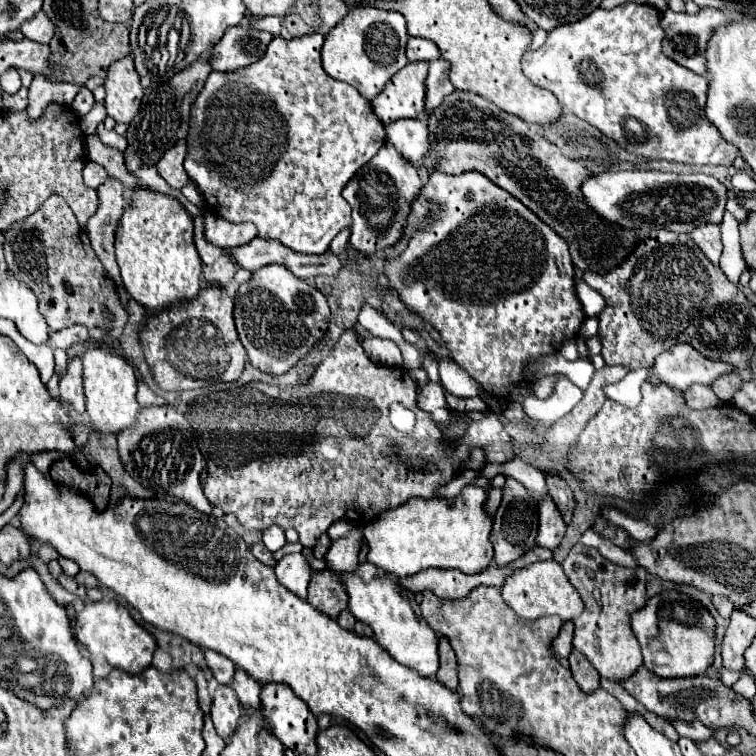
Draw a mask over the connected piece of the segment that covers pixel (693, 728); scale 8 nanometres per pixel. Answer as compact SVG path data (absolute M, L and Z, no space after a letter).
M667 719L667 721L675 727L679 737L687 737L687 739L693 739L693 741L705 741L705 739L713 737L713 731L709 727L705 727L701 721L689 721L689 723L681 721L681 719L677 719L677 721Z

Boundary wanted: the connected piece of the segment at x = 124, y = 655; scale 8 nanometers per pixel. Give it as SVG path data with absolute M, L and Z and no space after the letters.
M115 599L109 601L85 601L85 607L75 617L75 639L81 643L85 651L91 655L103 655L111 667L123 669L127 673L141 673L151 665L153 653L157 649L157 641L151 633L147 633L129 611Z

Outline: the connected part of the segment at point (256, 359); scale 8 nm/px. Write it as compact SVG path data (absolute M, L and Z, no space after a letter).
M267 265L255 271L253 277L239 287L235 295L235 325L237 325L239 339L247 349L249 363L261 369L263 373L277 377L279 373L285 373L287 369L291 369L325 335L329 325L329 305L323 293L319 293L307 281L283 269L283 265Z

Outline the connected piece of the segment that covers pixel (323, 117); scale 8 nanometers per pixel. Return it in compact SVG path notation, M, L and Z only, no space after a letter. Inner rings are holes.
M311 33L299 39L281 39L275 37L269 47L267 53L253 65L245 67L245 69L237 69L237 71L213 71L209 75L209 81L203 87L203 93L197 97L195 105L193 105L193 117L191 117L191 133L187 137L187 157L185 157L185 171L189 173L189 177L199 185L201 193L205 195L205 201L209 207L213 207L223 219L231 221L231 223L243 223L243 221L251 221L257 225L259 229L259 237L263 239L277 239L281 241L285 247L299 251L299 253L325 253L329 249L329 243L333 241L333 237L351 225L351 207L347 205L347 201L343 199L341 191L347 185L347 181L355 175L355 171L359 167L363 167L385 143L385 127L383 123L375 117L371 103L349 83L337 81L333 77L327 77L325 69L321 67L321 45L323 45L323 35L319 33ZM255 91L261 93L261 97L271 103L275 107L277 113L255 113ZM277 115L281 115L285 119L285 127L287 127L287 135L285 135L285 143L281 143L281 135L279 135L279 125L277 125Z

